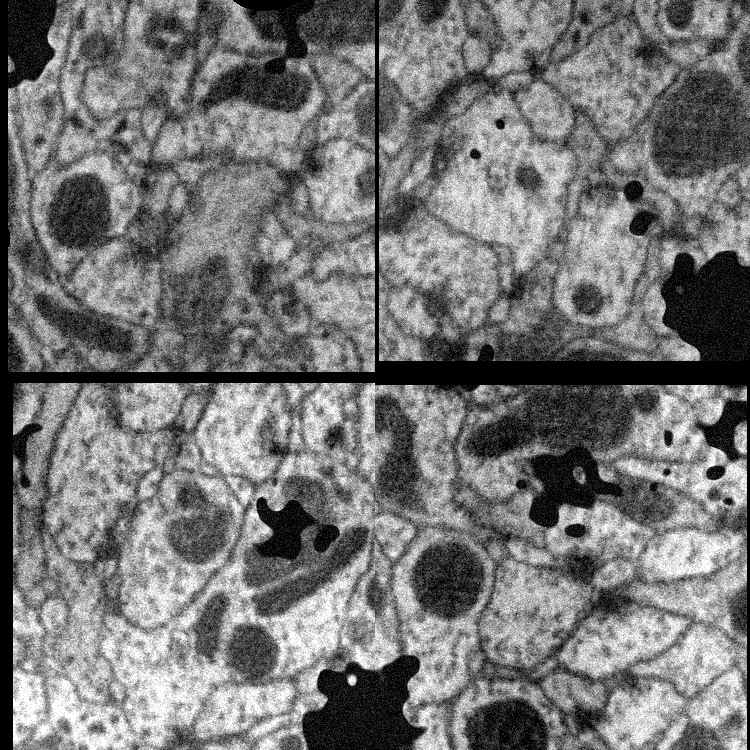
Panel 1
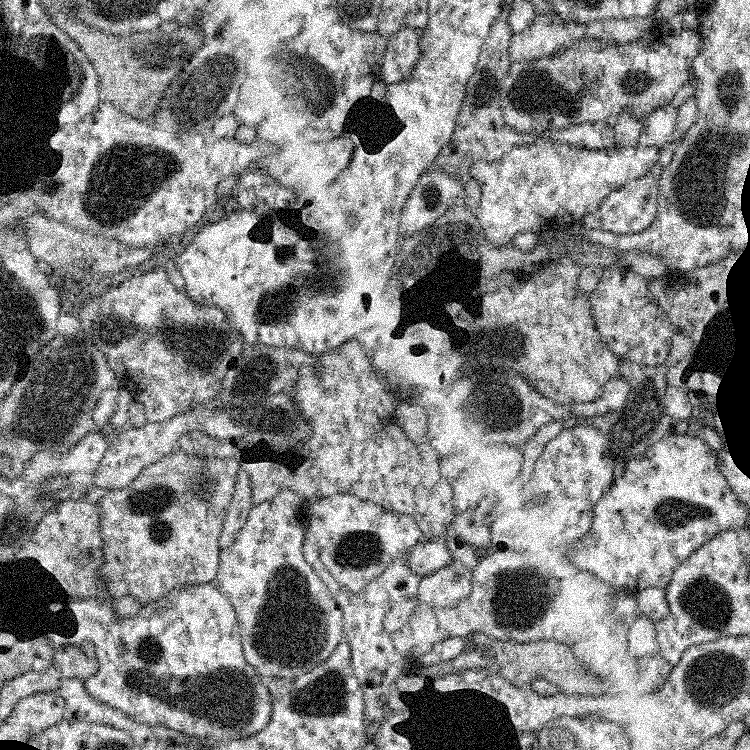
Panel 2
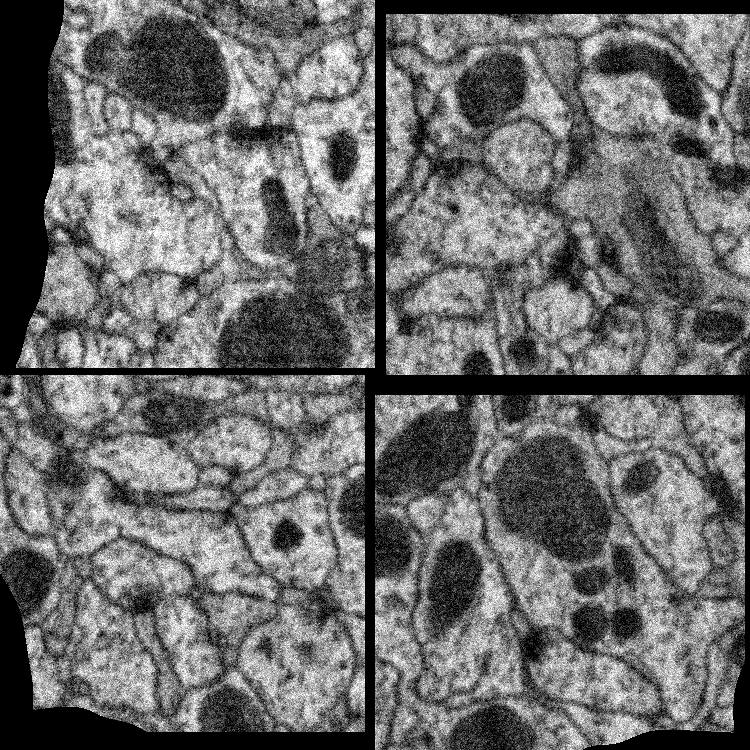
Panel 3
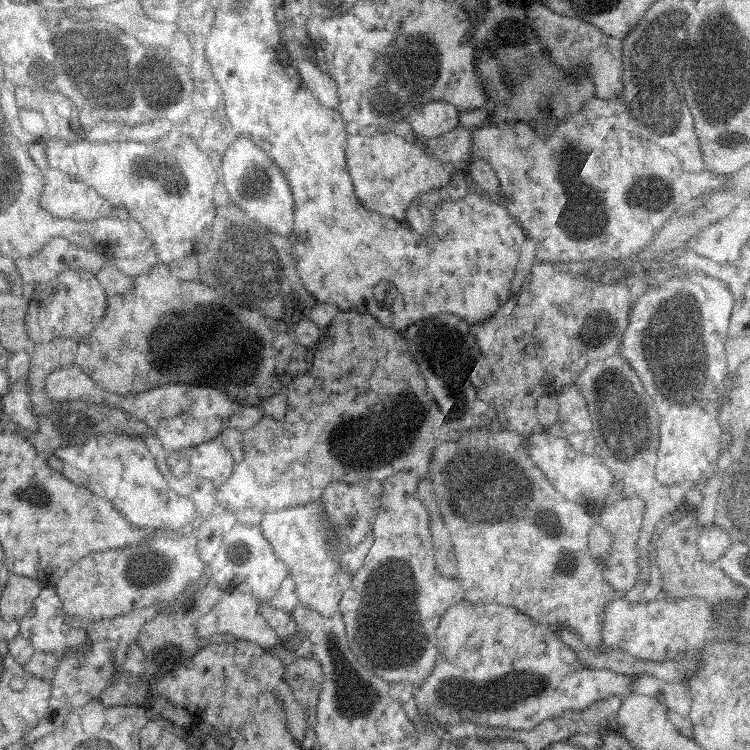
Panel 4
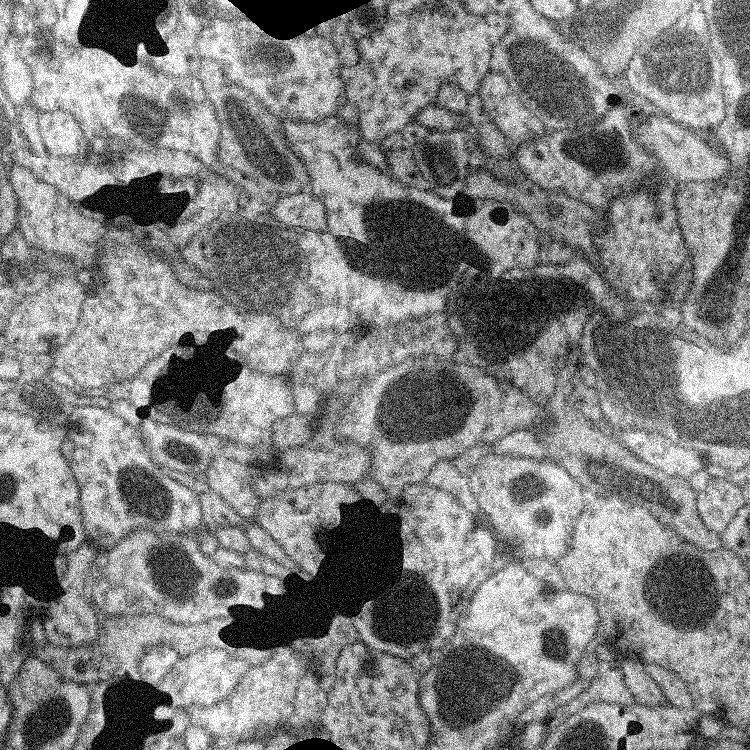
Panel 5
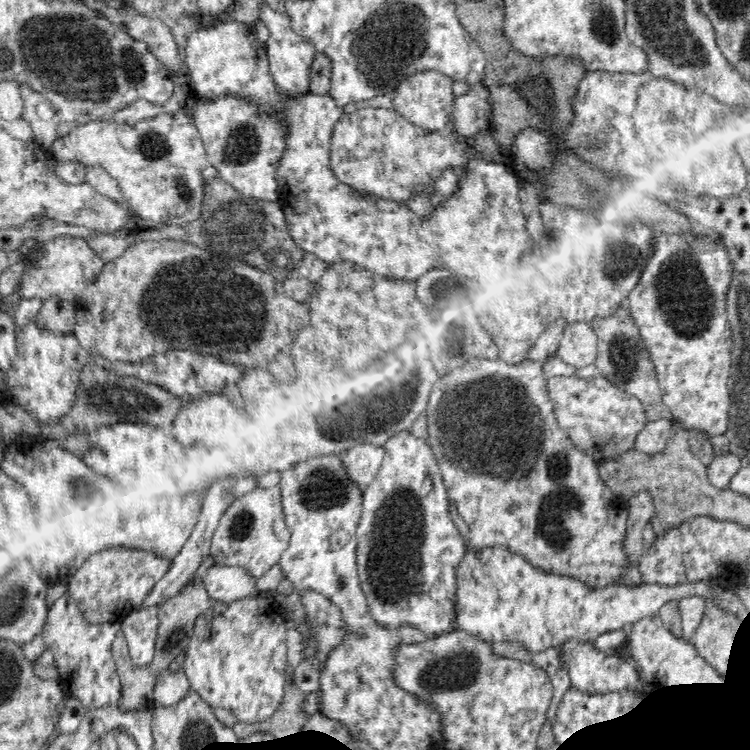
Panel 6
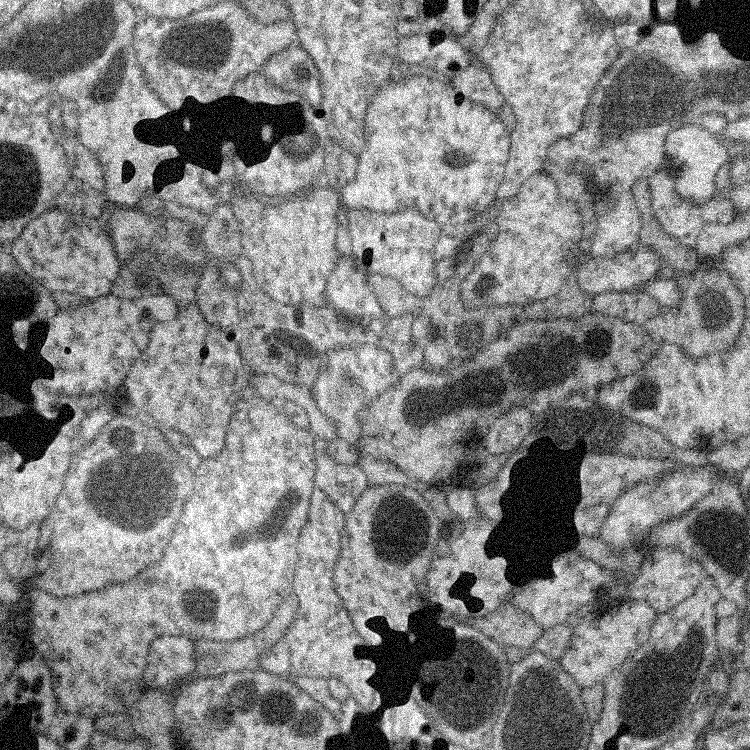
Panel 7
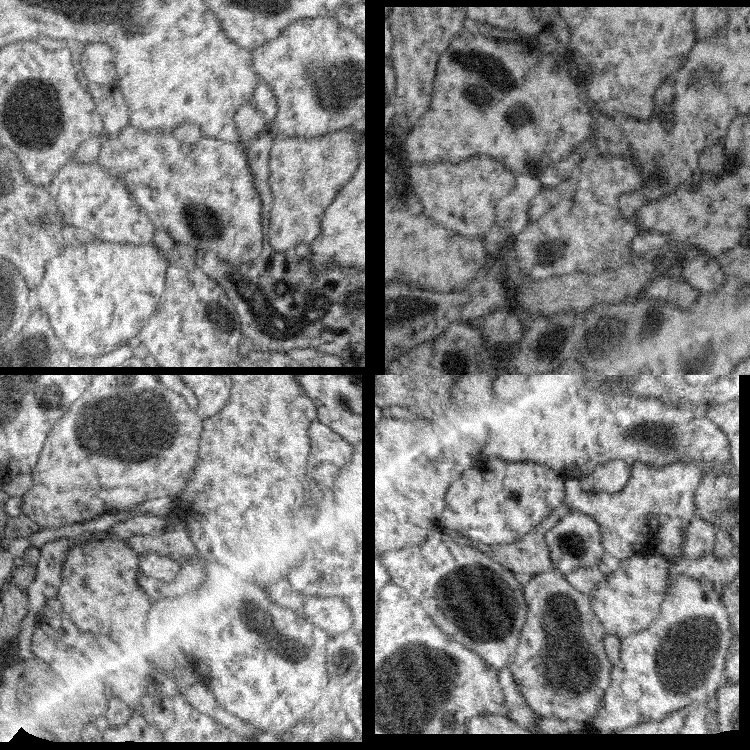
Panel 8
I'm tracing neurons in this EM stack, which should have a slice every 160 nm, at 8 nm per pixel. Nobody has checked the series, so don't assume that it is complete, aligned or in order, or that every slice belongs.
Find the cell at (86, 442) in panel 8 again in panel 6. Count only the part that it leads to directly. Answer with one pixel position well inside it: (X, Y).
(604, 421)

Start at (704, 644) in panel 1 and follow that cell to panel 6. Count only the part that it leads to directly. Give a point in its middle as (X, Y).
(109, 586)

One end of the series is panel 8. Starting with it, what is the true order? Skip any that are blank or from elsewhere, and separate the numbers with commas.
8, 7, 1, 3, 6, 4, 2, 5

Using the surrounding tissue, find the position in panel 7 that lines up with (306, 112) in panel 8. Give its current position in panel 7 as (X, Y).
(262, 170)

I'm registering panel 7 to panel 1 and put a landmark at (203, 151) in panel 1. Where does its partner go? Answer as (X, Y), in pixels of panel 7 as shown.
(127, 113)

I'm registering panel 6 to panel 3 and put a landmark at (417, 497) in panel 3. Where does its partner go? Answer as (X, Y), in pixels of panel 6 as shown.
(363, 439)

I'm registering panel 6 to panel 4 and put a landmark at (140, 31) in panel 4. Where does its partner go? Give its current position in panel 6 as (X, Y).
(112, 14)

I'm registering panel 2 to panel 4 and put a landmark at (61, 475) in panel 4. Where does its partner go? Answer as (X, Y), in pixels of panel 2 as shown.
(623, 487)

